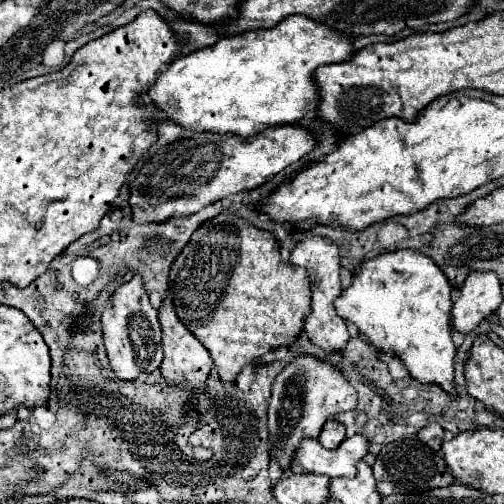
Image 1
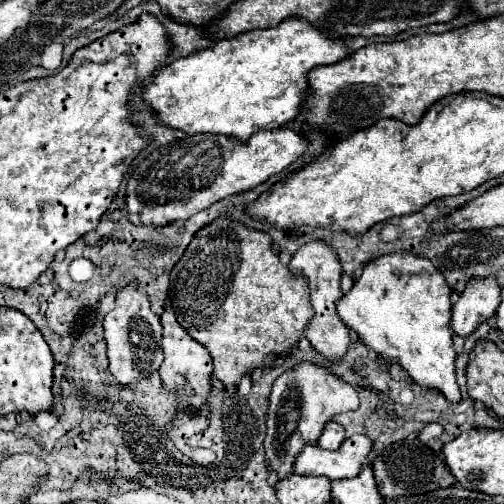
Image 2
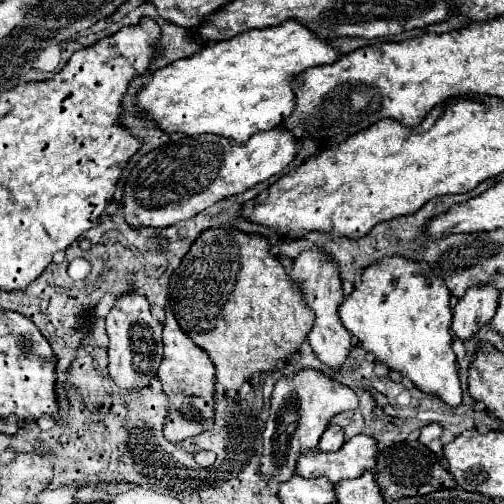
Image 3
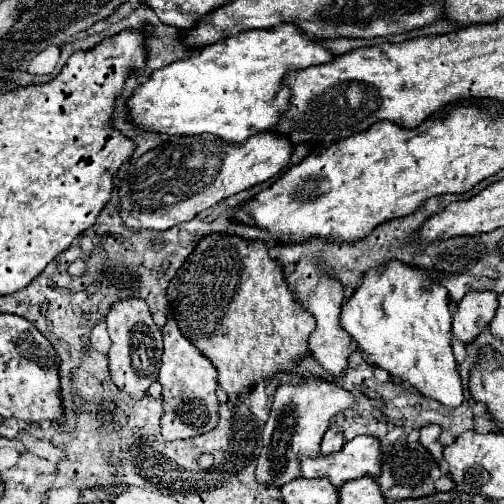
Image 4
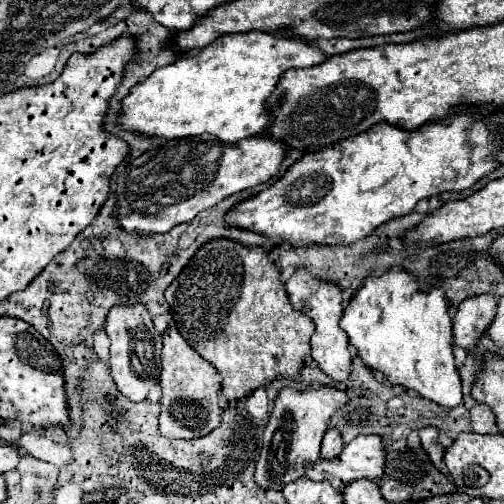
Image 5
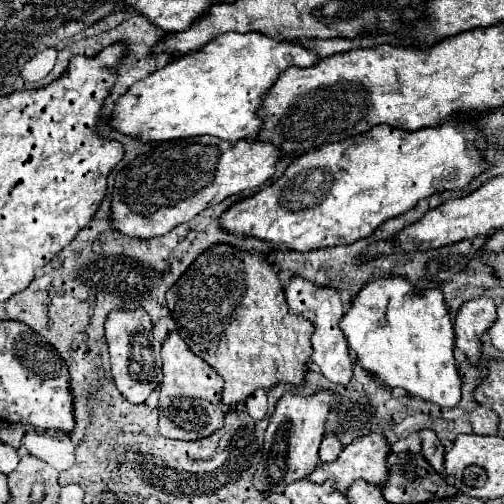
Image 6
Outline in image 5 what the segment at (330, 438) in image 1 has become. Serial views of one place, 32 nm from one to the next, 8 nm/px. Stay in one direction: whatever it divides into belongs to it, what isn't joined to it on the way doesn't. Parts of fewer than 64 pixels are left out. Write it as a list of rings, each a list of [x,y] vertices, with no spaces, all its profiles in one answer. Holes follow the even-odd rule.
[[[328,430],[324,434],[324,440],[322,440],[322,450],[320,450],[320,458],[322,460],[332,460],[336,458],[344,448],[344,442],[340,440],[340,432],[336,430]]]

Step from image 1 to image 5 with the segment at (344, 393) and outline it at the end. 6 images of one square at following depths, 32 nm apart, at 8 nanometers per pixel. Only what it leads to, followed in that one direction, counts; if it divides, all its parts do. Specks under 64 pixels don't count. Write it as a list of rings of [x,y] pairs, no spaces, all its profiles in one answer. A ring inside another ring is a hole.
[[[312,386],[306,392],[284,388],[274,404],[268,426],[264,430],[264,446],[254,472],[254,482],[262,490],[282,490],[286,484],[304,476],[306,464],[314,464],[320,458],[320,442],[328,430],[328,418],[336,408],[344,406],[344,392],[328,386]]]

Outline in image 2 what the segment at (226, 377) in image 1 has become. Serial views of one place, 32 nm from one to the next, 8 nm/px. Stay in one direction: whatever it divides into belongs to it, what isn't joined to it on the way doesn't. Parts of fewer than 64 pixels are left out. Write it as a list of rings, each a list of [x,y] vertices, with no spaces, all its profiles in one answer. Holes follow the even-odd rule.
[[[228,218],[202,228],[194,236],[188,252],[184,252],[180,264],[176,264],[176,270],[170,276],[168,298],[180,326],[210,352],[214,362],[214,376],[226,388],[236,388],[242,376],[252,374],[254,370],[274,366],[278,356],[288,354],[300,342],[312,320],[304,278],[292,276],[288,266],[278,260],[278,254],[272,252],[270,236],[250,230]]]

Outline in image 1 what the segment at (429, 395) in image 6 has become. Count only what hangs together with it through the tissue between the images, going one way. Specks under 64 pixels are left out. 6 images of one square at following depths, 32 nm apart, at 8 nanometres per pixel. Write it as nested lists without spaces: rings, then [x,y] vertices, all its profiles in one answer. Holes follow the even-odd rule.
[[[396,250],[366,260],[360,272],[352,278],[352,286],[336,300],[336,312],[346,322],[352,322],[368,344],[378,352],[400,358],[414,380],[420,384],[436,384],[452,398],[458,396],[454,386],[454,356],[456,348],[450,336],[450,300],[452,286],[446,276],[416,252]]]

